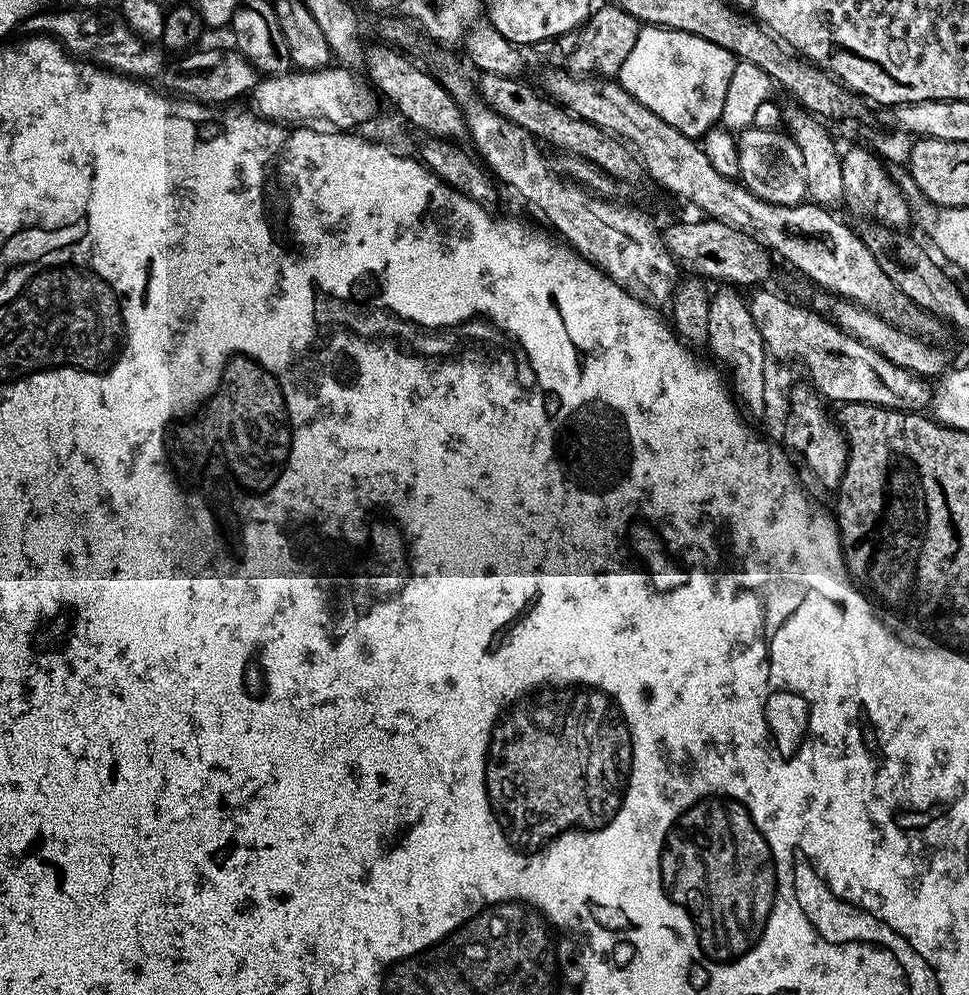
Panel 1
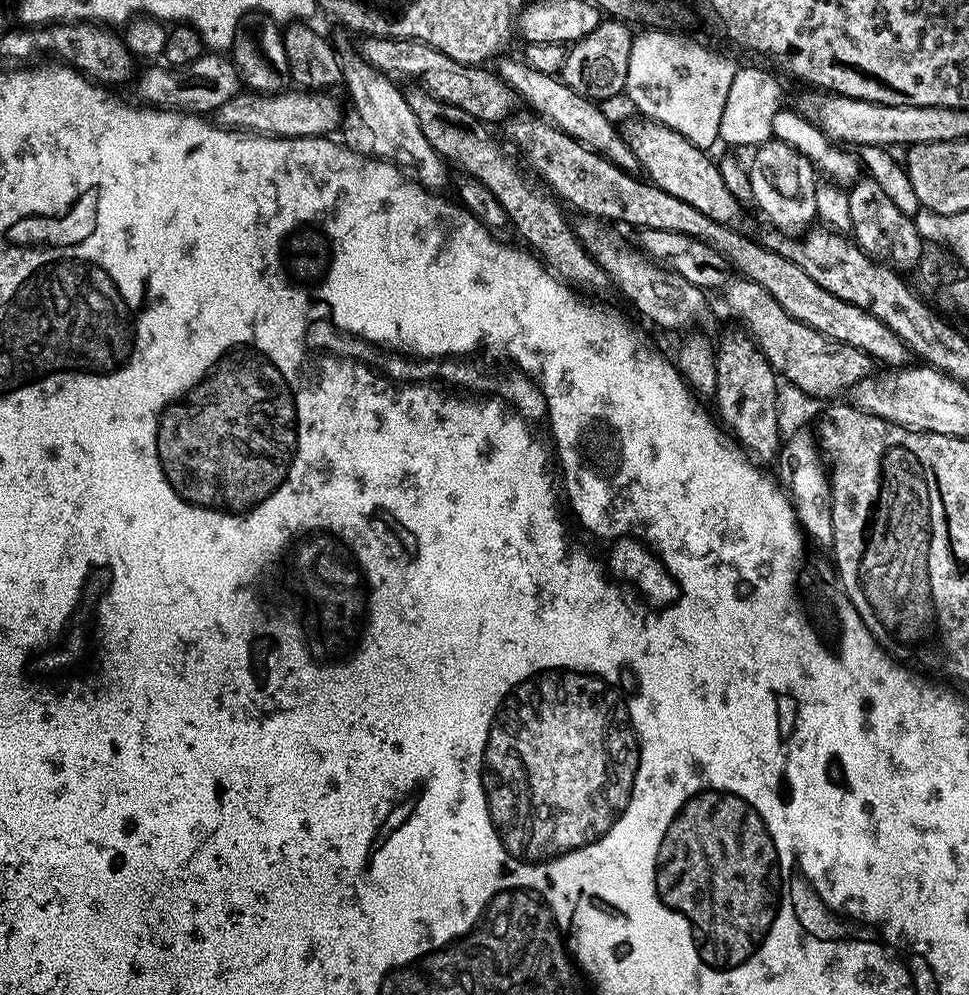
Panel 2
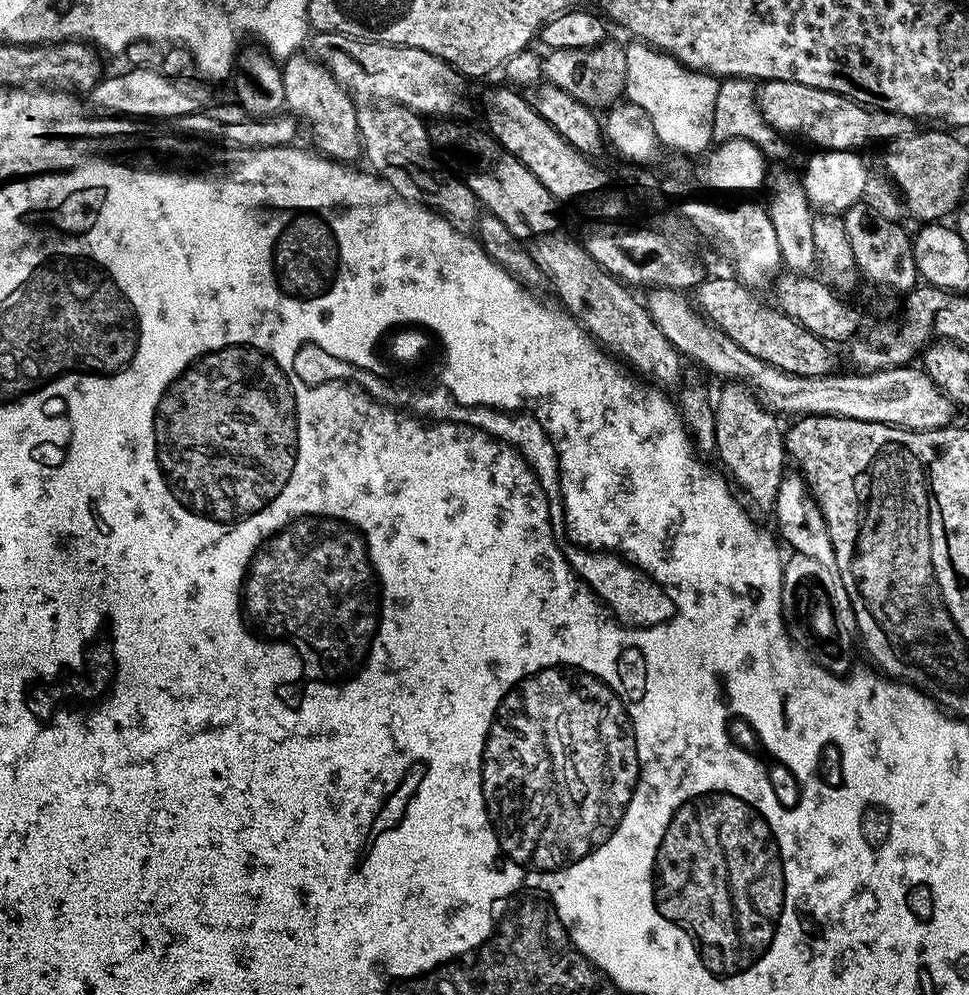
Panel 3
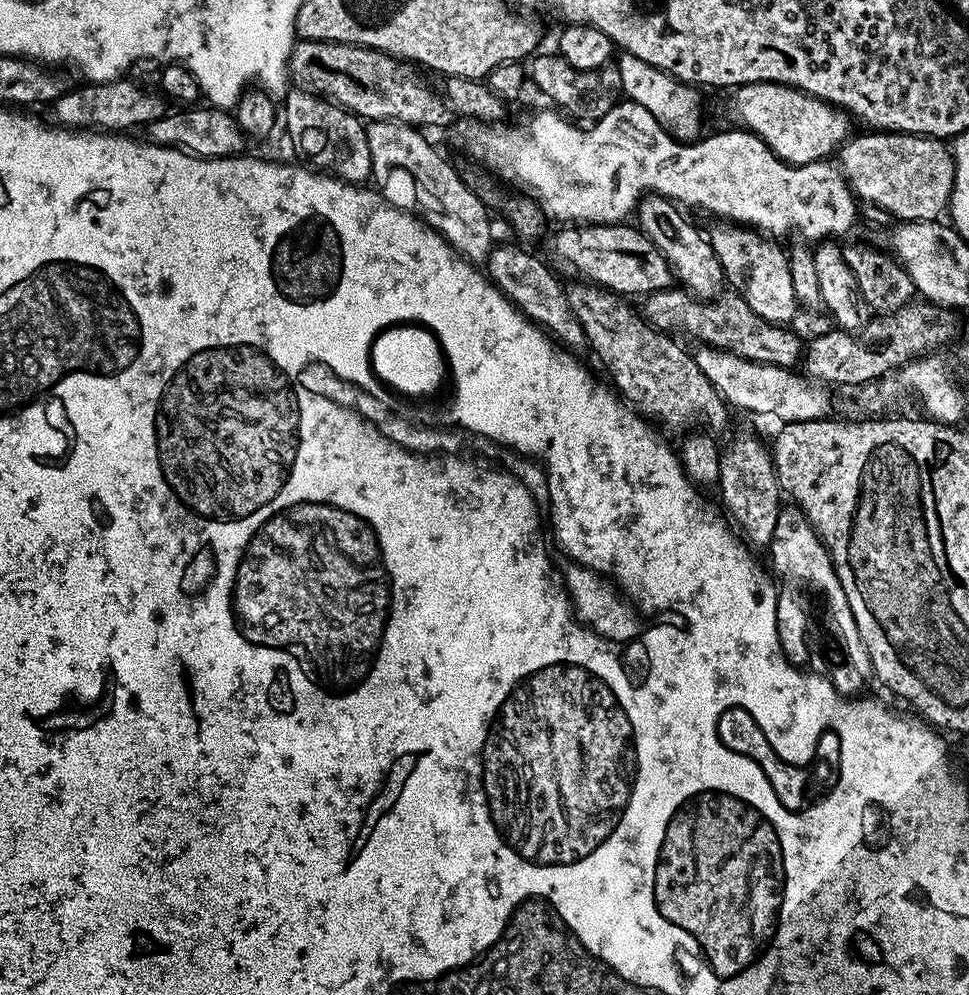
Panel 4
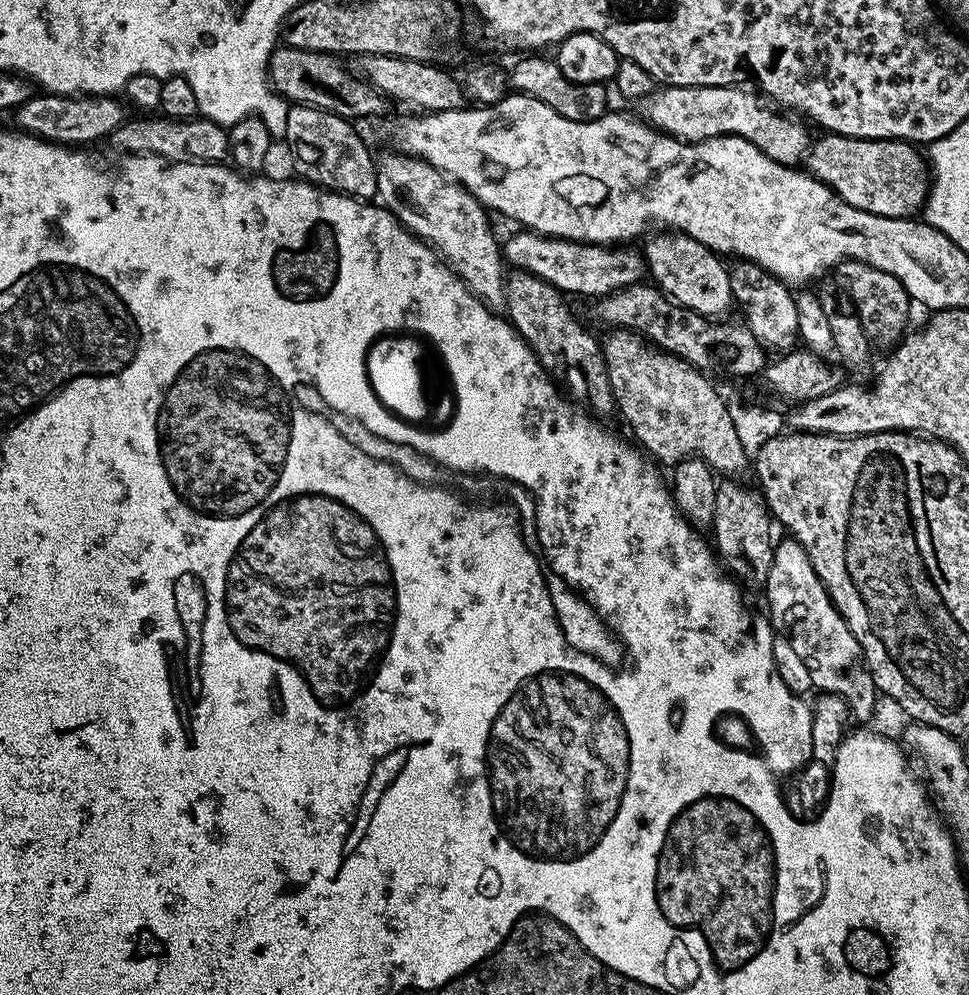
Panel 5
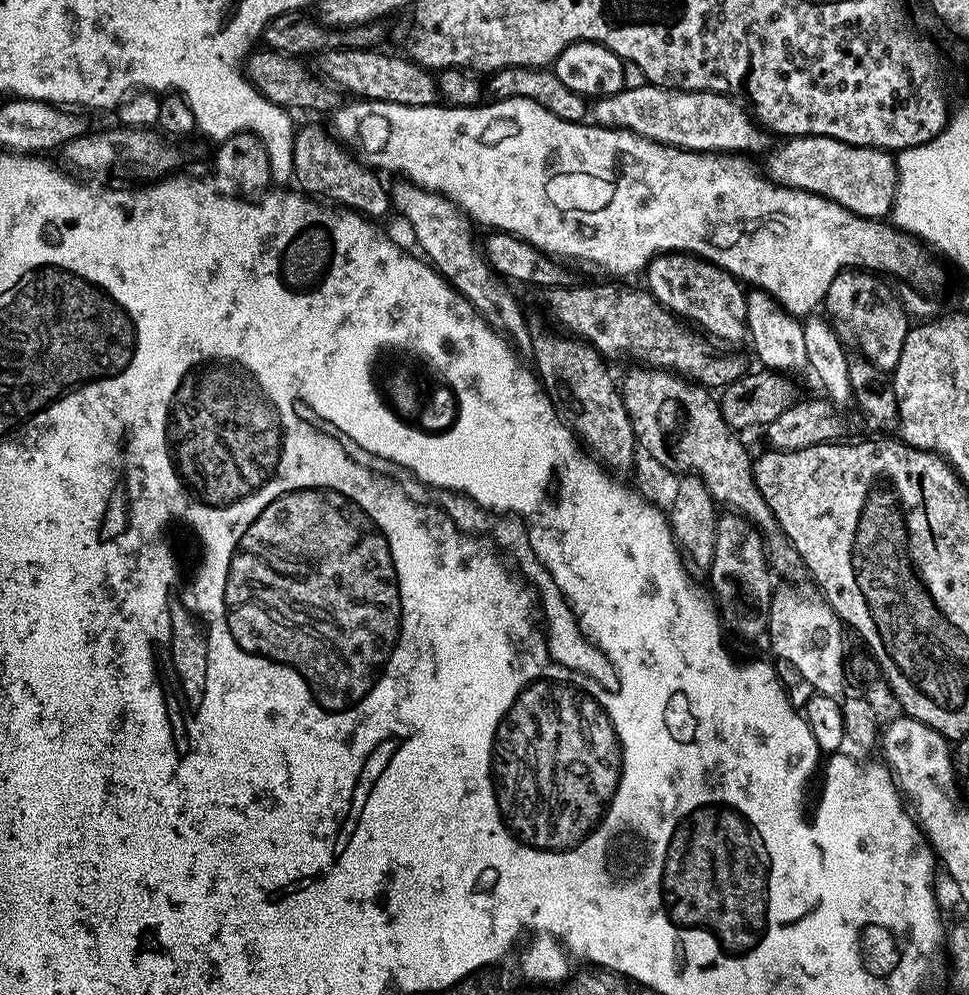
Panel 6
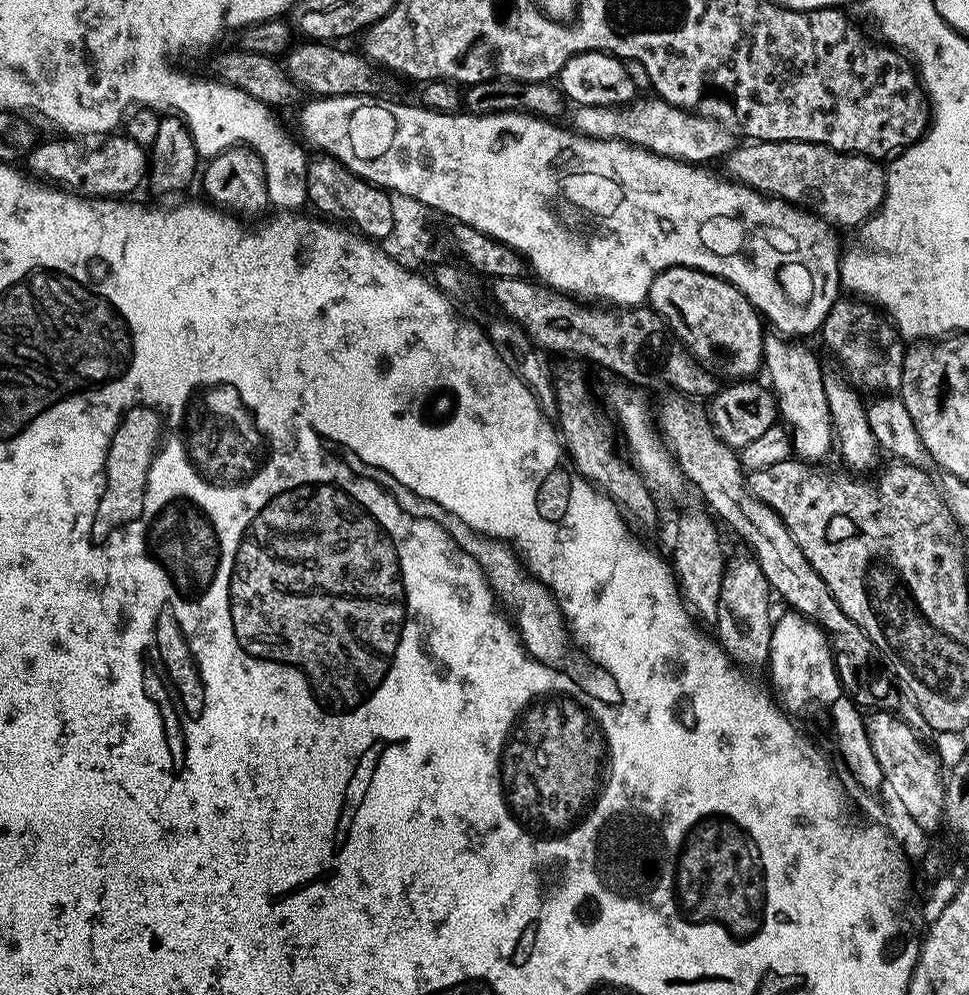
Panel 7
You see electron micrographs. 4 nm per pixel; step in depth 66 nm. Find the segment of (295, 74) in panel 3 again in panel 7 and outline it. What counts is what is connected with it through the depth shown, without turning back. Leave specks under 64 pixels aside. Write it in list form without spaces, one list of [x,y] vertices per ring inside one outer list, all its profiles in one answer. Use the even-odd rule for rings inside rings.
[[[320,154],[309,161],[307,196],[311,207],[318,208],[321,215],[351,224],[369,239],[380,242],[392,231],[393,215],[389,193],[354,175],[332,156]]]

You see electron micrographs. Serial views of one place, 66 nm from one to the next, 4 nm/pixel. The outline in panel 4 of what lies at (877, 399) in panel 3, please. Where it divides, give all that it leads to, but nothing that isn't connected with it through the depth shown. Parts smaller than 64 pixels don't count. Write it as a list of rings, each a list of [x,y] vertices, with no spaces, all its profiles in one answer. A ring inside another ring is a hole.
[[[700,346],[697,349],[694,355],[698,370],[706,374],[708,381],[733,409],[736,407],[744,412],[757,412],[760,416],[773,416],[779,422],[822,420],[829,415],[828,407],[832,400],[828,397],[829,389],[825,385],[800,374],[795,376],[795,371],[779,368],[777,364],[759,364],[735,356],[733,352],[721,352],[718,348]]]

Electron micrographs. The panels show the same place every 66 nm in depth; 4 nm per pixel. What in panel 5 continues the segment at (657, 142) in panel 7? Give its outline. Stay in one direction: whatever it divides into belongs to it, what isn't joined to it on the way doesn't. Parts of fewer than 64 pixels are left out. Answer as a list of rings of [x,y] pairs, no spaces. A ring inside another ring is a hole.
[[[730,84],[701,88],[664,86],[659,89],[661,92],[653,90],[638,101],[638,116],[656,131],[676,140],[695,142],[715,136],[741,136],[746,138],[746,142],[754,142],[762,154],[774,158],[780,164],[799,165],[810,147],[808,132],[799,124],[801,121],[777,110],[755,91],[747,92],[746,89],[744,86]]]

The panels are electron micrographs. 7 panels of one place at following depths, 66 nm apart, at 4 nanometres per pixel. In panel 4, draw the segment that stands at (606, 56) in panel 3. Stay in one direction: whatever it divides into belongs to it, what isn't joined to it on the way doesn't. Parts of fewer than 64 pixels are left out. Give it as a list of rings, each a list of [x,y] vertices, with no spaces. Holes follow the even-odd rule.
[[[559,54],[539,56],[537,55],[531,61],[532,68],[530,64],[531,83],[533,80],[537,90],[542,95],[549,96],[557,104],[555,107],[561,113],[580,122],[595,122],[603,118],[621,99],[619,67],[605,66],[597,68],[594,72],[580,72],[574,66],[570,66],[567,60]]]

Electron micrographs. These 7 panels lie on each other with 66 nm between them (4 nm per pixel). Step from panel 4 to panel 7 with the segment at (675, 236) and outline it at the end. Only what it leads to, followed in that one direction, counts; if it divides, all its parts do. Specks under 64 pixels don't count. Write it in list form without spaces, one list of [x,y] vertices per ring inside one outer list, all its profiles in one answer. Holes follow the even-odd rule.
[[[667,268],[650,282],[647,303],[707,372],[735,382],[755,377],[755,372],[761,371],[766,337],[762,317],[735,286],[722,278],[697,268]]]

